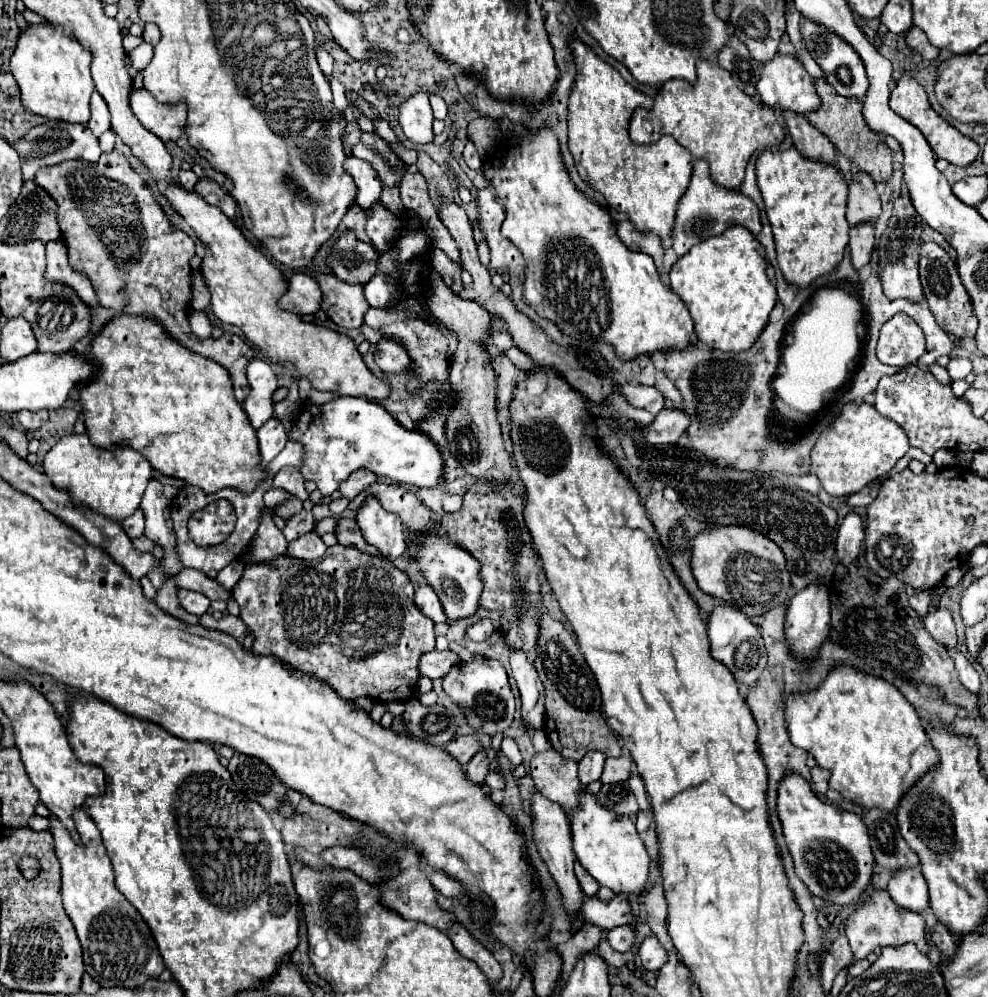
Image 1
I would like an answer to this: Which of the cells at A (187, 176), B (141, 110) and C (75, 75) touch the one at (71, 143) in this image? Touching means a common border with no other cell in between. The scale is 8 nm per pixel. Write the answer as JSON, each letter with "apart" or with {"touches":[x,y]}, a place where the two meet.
{"A":"apart","B":"apart","C":{"touches":[66,122]}}

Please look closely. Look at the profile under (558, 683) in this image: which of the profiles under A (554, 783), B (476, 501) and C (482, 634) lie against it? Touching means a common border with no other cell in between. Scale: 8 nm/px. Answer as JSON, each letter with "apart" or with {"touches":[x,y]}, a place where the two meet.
{"A":{"touches":[567,756]},"B":{"touches":[537,633]},"C":"apart"}

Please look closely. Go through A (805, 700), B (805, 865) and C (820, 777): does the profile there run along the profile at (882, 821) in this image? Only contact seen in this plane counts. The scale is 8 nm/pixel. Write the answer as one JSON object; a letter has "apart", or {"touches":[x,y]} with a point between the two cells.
{"A":{"touches":[881,808]},"B":{"touches":[869,840]},"C":"apart"}

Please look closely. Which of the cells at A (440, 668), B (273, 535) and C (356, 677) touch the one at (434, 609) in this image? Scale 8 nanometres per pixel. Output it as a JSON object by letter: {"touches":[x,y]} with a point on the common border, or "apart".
{"A":"apart","B":"apart","C":{"touches":[419,609]}}

